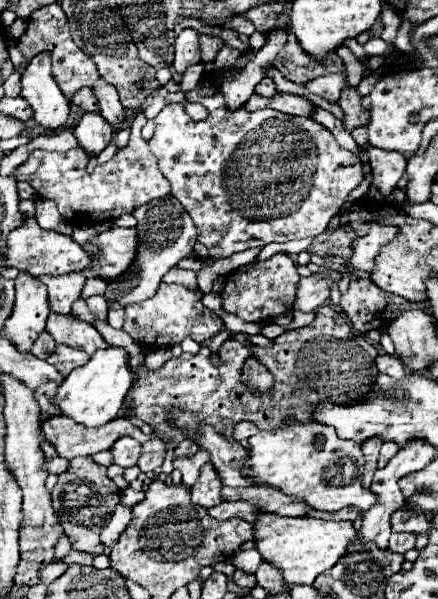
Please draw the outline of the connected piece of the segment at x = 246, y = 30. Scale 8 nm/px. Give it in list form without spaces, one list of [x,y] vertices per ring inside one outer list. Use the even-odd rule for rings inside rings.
[[[236,16],[236,18],[232,18],[232,28],[236,30],[236,32],[240,32],[240,34],[252,34],[254,32],[254,24],[250,22],[250,20],[246,20],[246,18],[242,18],[242,16]]]

